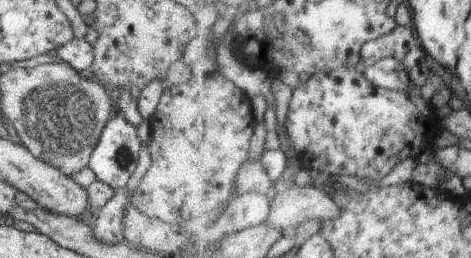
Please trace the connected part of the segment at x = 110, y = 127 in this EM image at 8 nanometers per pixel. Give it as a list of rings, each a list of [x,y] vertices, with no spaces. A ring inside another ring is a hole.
[[[121,115],[112,117],[112,120],[107,120],[96,146],[90,153],[87,167],[94,173],[98,181],[110,186],[113,190],[125,186],[126,180],[134,172],[136,164],[138,164],[140,143],[136,128],[136,126],[128,124]]]

